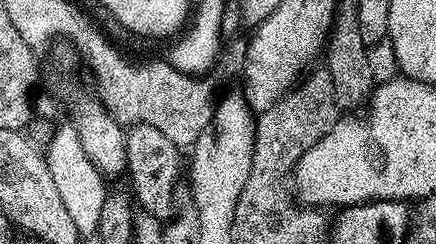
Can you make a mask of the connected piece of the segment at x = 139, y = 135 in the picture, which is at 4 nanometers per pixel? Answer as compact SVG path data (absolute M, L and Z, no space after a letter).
M149 124L131 125L124 137L124 145L128 163L126 176L132 179L130 192L135 203L157 220L167 221L174 211L176 190L182 180L181 149L174 142L170 142L170 138L166 138L166 134L160 133L156 127Z

